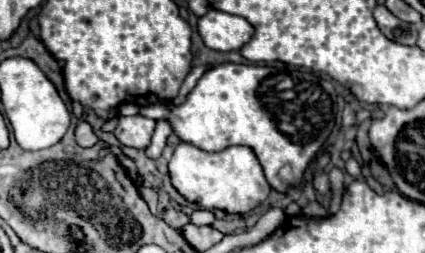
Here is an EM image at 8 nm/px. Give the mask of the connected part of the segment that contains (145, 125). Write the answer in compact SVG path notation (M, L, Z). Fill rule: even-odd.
M138 114L138 116L120 118L120 122L114 130L114 136L120 140L122 146L144 150L150 144L154 128L156 128L156 120Z

